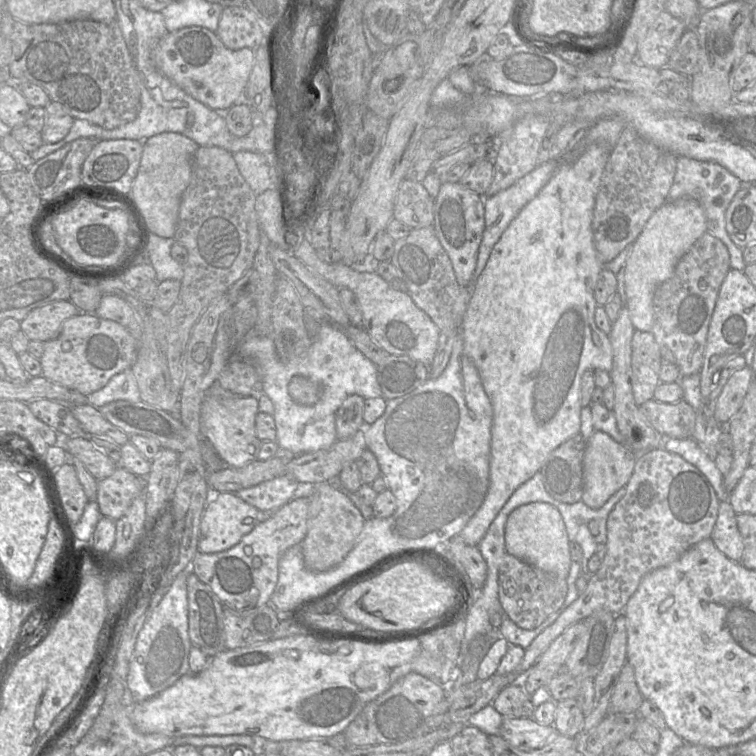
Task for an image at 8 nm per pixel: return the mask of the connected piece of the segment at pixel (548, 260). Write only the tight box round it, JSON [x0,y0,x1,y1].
[459,143,613,546]

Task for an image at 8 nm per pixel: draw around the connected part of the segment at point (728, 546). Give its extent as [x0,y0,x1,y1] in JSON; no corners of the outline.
[710,501,744,563]

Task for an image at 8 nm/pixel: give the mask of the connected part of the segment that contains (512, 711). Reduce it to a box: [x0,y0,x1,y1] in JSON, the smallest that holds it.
[491,683,536,718]

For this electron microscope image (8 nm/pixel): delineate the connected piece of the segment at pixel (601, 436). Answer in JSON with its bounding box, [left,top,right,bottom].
[581,431,635,509]

